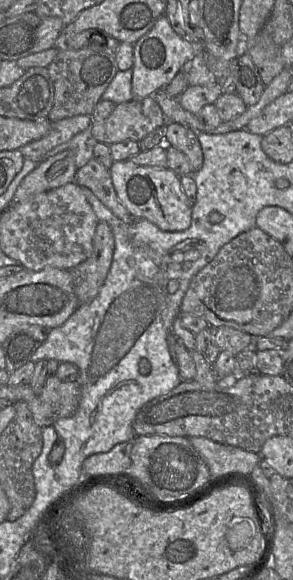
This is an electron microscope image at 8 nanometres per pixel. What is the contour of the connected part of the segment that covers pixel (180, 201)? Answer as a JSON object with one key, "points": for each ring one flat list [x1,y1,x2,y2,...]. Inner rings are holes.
{"points":[[114,161,109,169,116,194,125,208,134,219,146,219,155,224,162,231,184,231,191,226,192,204,182,189,180,177,174,171,167,168,154,168,139,166,127,161]]}

